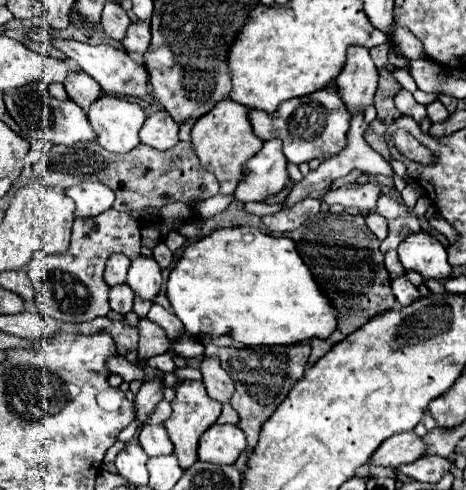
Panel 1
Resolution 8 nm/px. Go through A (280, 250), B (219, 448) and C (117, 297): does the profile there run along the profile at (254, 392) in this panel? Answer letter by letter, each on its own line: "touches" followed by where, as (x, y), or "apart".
A: touches (268, 346)
B: touches (245, 442)
C: apart

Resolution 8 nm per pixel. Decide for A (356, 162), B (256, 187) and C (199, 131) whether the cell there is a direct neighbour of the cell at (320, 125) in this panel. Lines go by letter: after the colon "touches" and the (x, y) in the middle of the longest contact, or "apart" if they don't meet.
A: touches (346, 141)
B: touches (281, 147)
C: touches (251, 128)

